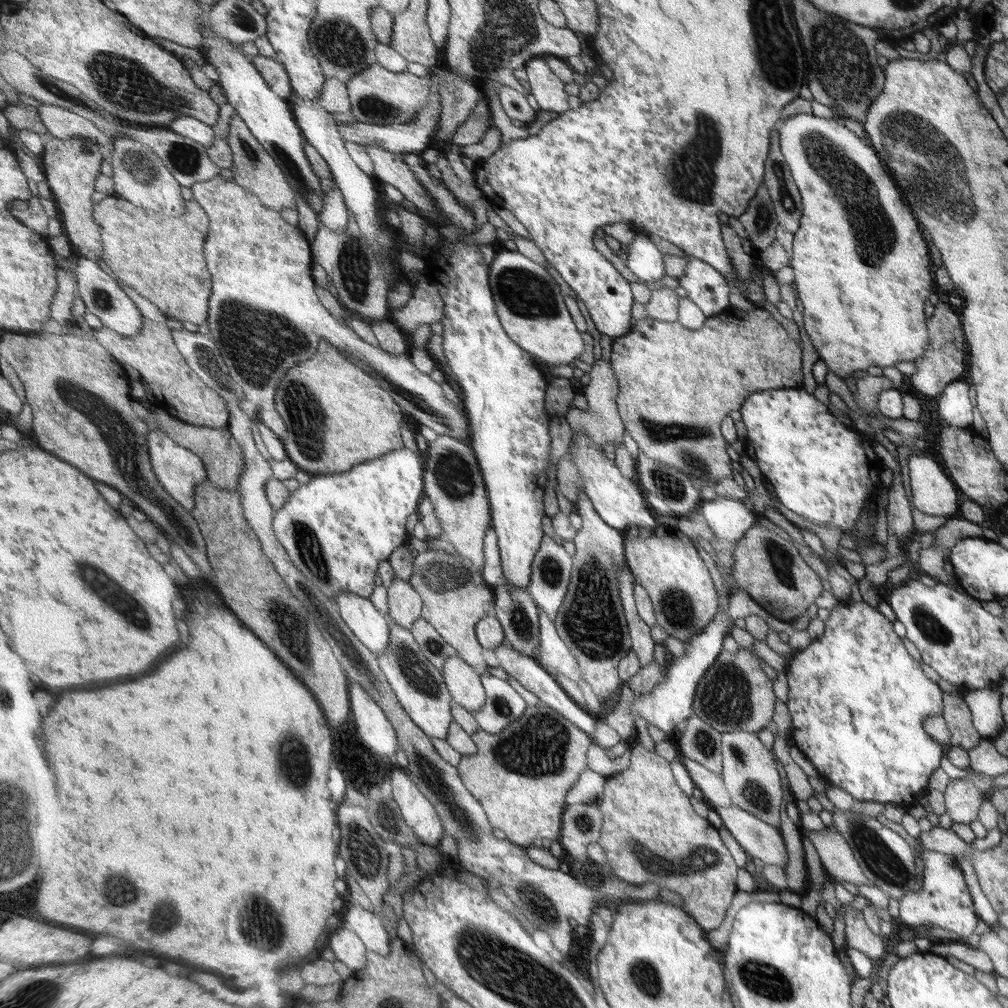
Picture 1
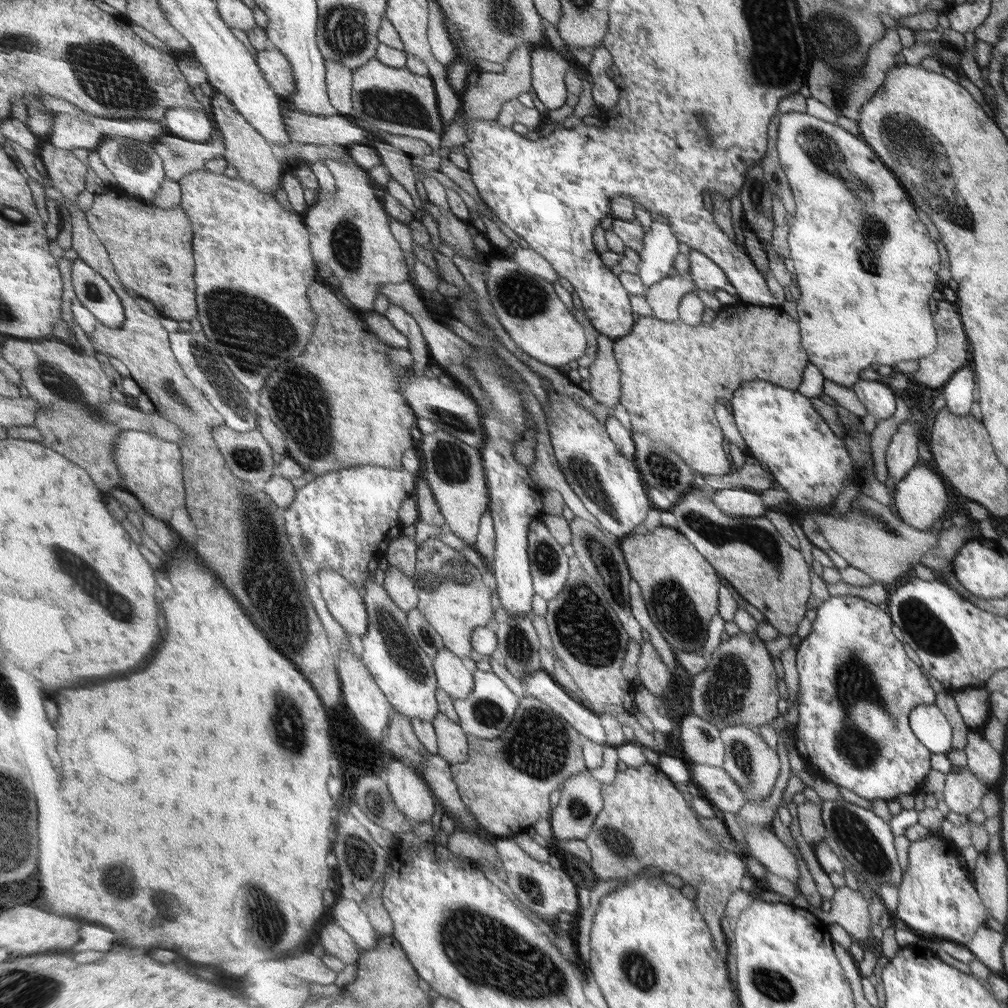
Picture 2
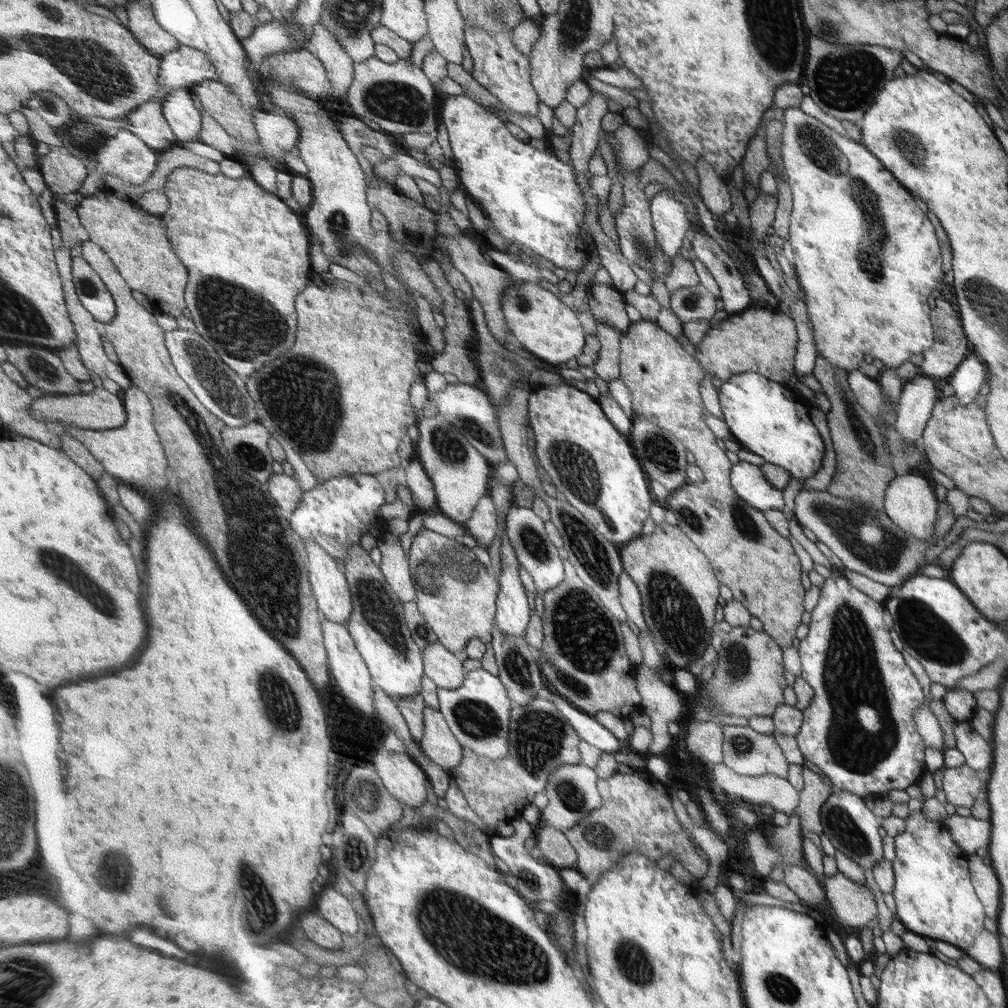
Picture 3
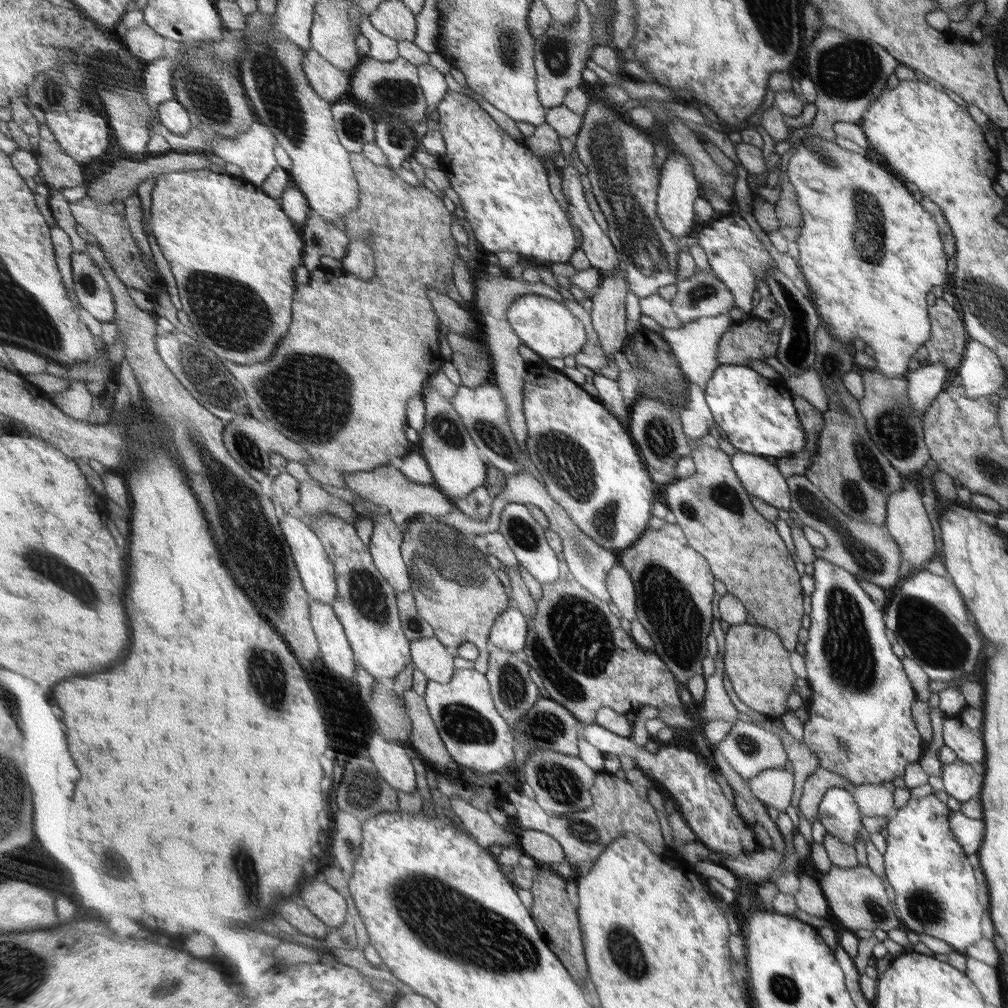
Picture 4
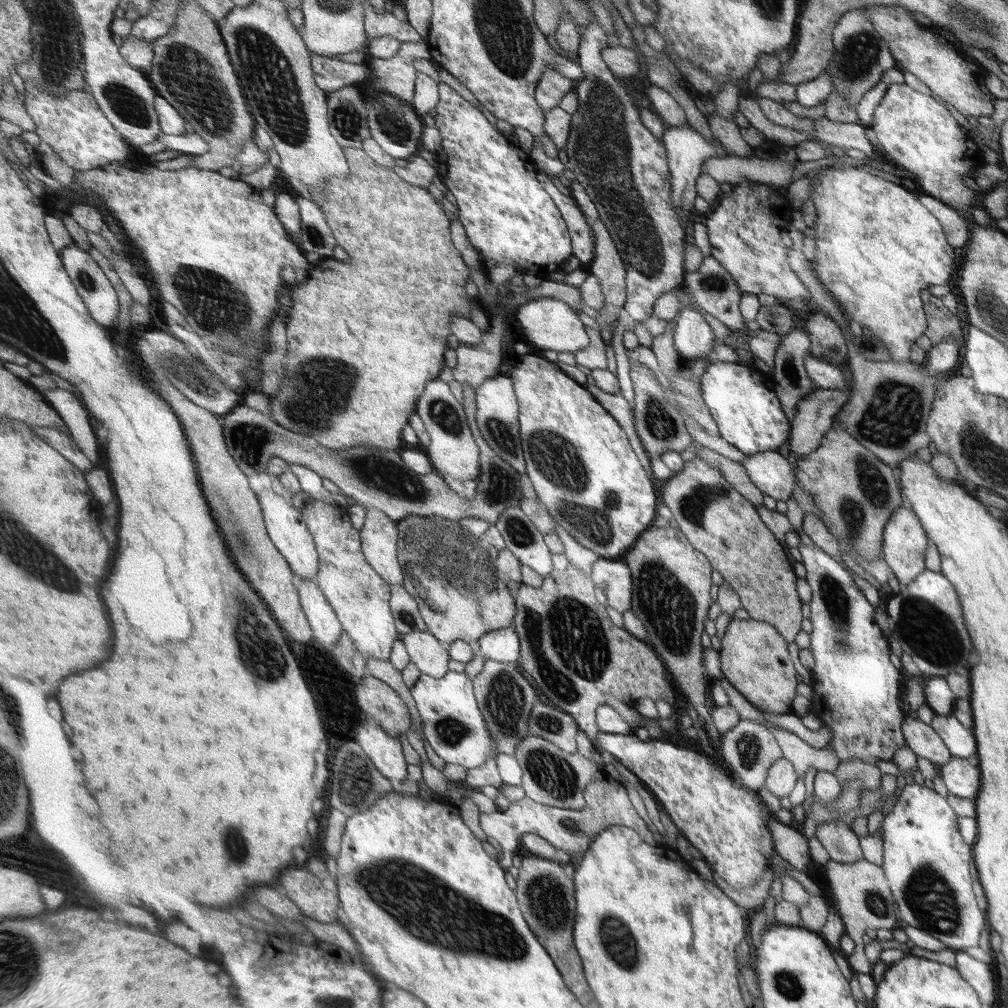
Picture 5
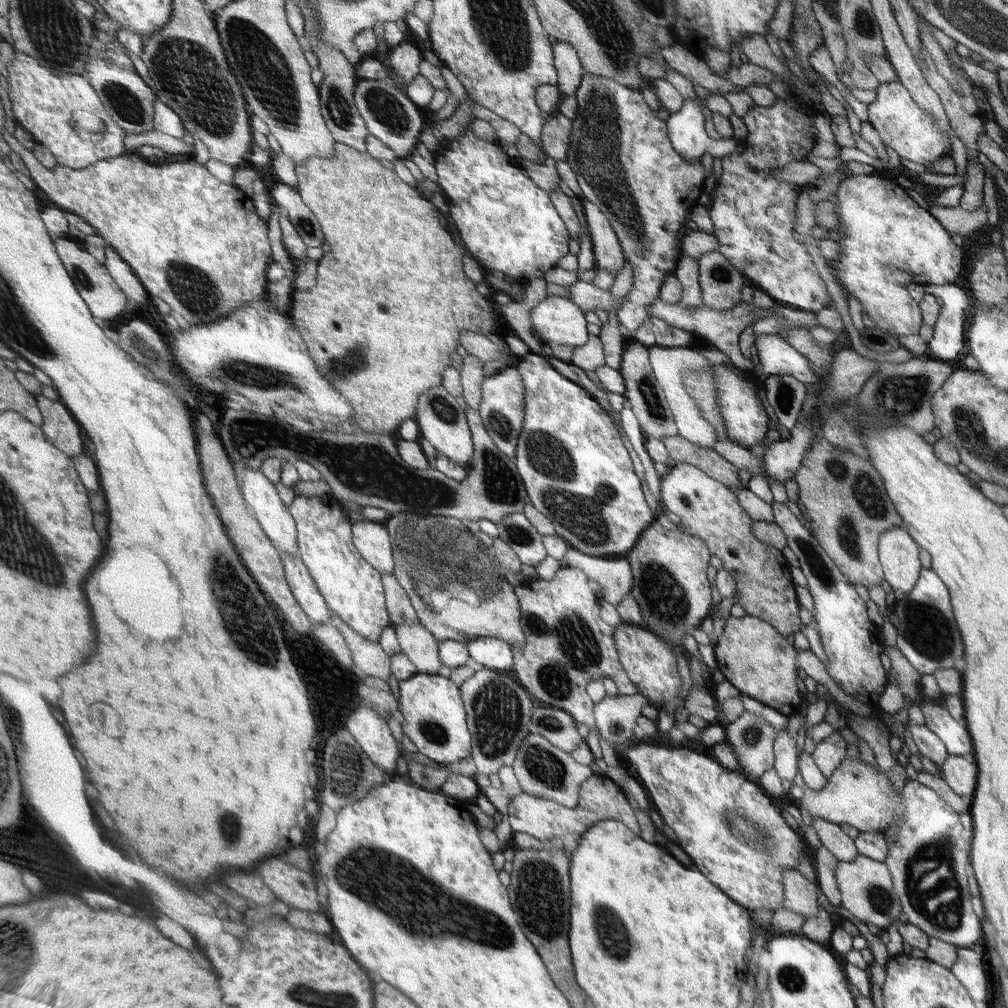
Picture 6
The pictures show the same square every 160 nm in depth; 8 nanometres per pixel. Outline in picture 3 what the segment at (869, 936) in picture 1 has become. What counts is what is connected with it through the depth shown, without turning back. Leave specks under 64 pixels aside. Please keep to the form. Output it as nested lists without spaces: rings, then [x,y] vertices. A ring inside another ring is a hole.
[[[836,872],[833,876],[824,877],[823,880],[817,878],[824,890],[824,897],[829,902],[833,914],[845,925],[858,927],[865,926],[869,920],[877,918],[877,908],[875,908],[875,900],[873,894],[868,887],[851,882],[846,876],[840,872]]]

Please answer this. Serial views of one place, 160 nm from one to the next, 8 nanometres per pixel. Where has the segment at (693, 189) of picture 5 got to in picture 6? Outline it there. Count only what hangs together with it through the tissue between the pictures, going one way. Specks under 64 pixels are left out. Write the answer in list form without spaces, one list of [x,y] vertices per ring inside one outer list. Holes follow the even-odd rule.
[[[696,96],[694,99],[687,99],[683,109],[675,114],[671,114],[667,122],[670,126],[670,139],[672,140],[675,150],[679,151],[688,161],[699,161],[703,153],[709,153],[712,158],[721,158],[729,153],[738,153],[742,149],[742,139],[720,139],[711,140],[705,130],[703,129],[703,106],[705,106],[705,99],[701,96]]]

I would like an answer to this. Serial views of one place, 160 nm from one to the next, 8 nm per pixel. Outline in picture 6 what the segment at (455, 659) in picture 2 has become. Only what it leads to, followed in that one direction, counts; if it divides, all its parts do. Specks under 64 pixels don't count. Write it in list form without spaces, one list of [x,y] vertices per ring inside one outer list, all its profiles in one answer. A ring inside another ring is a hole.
[[[402,622],[395,626],[402,648],[419,672],[434,675],[443,666],[438,638],[421,623]]]

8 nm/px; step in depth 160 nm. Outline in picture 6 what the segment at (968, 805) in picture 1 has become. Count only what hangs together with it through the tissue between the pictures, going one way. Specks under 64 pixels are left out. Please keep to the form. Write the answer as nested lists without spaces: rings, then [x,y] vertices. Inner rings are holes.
[[[948,754],[943,764],[938,767],[940,776],[947,786],[969,803],[976,785],[976,763]]]

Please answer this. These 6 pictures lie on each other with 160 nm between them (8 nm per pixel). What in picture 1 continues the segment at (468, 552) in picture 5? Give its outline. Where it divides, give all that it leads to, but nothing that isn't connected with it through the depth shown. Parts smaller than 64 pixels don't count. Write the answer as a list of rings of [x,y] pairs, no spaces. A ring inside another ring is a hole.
[[[433,549],[431,552],[416,554],[412,567],[414,575],[410,584],[422,596],[422,617],[440,632],[463,660],[473,668],[485,670],[487,662],[483,658],[483,647],[479,642],[476,628],[479,621],[486,616],[488,605],[496,600],[495,588],[487,585],[483,573],[476,573],[472,562],[459,552],[449,554],[445,550]]]

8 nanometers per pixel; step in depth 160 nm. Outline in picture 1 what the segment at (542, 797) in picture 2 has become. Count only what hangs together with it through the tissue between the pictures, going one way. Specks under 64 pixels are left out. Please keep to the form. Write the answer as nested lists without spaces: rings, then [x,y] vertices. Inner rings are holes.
[[[545,703],[529,705],[523,716],[507,725],[506,730],[498,736],[500,743],[493,746],[491,734],[483,734],[481,730],[473,734],[472,738],[478,746],[477,754],[463,757],[458,766],[464,785],[482,803],[492,826],[502,830],[510,842],[527,849],[535,838],[559,840],[567,806],[565,797],[571,786],[579,780],[581,772],[589,768],[587,754],[594,742],[592,736]]]

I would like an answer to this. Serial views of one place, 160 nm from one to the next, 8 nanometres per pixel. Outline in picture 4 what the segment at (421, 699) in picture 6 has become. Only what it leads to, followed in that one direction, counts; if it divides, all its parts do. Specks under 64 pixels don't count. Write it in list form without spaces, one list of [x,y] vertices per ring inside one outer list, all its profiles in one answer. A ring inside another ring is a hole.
[[[456,669],[451,682],[429,681],[424,697],[441,741],[459,766],[491,773],[515,762],[514,731],[495,708],[485,674],[475,669]]]

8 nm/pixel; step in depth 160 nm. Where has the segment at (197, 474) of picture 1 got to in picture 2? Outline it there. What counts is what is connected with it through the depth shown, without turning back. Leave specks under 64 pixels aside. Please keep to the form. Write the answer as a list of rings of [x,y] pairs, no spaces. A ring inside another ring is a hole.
[[[124,430],[116,438],[115,463],[133,493],[151,516],[168,521],[175,508],[186,508],[186,486],[180,445],[149,431]]]

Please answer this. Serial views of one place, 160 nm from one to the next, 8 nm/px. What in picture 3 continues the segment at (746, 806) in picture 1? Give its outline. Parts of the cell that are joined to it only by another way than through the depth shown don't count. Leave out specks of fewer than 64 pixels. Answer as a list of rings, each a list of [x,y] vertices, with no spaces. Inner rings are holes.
[[[722,725],[722,763],[736,772],[738,775],[761,776],[762,774],[774,774],[781,778],[787,776],[787,762],[779,750],[779,746],[773,742],[771,736],[757,734],[747,726]]]

